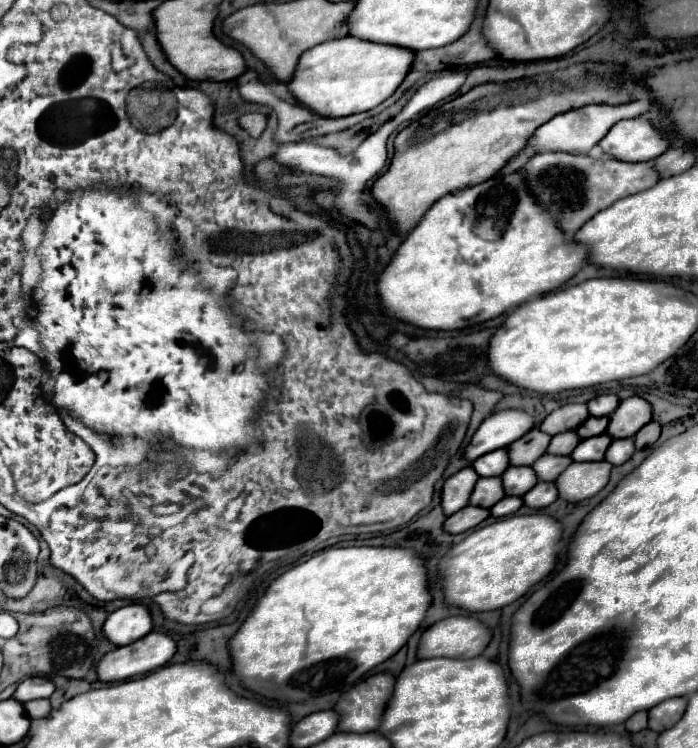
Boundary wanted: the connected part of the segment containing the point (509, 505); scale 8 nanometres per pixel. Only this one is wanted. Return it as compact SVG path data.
M504 496L496 506L492 506L490 508L490 512L492 512L492 516L496 516L496 518L502 518L502 516L510 516L510 514L514 514L514 512L518 512L520 508L522 508L522 504L524 504L524 500L522 498L512 498L512 496Z

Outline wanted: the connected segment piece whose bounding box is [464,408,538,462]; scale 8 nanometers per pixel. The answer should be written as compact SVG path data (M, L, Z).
M498 410L480 424L464 450L464 458L474 462L476 458L492 450L508 448L512 442L516 442L516 438L522 438L524 434L528 434L528 430L536 426L538 422L526 410Z

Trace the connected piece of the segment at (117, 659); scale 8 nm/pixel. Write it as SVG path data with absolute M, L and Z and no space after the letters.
M150 632L144 638L108 652L98 664L98 678L102 682L126 680L148 674L170 662L176 652L176 642L164 632Z

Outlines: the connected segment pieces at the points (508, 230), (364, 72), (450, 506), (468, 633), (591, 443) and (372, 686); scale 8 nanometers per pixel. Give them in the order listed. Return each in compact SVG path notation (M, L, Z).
M514 170L504 176L488 178L476 186L468 186L468 190L460 190L460 194L448 194L448 196L440 198L436 202L436 206L432 206L428 210L428 214L424 214L424 218L418 222L418 226L412 228L412 232L406 236L406 240L396 250L392 262L380 274L378 296L380 296L380 304L382 304L384 312L398 320L404 320L408 324L414 324L414 326L420 326L426 330L456 330L456 328L464 328L468 324L492 320L492 318L500 316L502 312L506 312L508 308L520 306L522 302L528 302L530 298L534 298L538 294L558 290L562 284L566 284L570 278L574 278L586 264L588 264L588 246L572 240L570 236L560 234L560 230L556 230L556 226L552 226L552 218L548 218L548 214L544 214L544 210L540 210L540 206L536 206L536 198L532 198L532 194L528 194L528 190L524 190L524 172Z
M356 36L328 40L314 46L300 58L290 90L304 106L322 116L350 116L366 112L396 92L412 68L412 58L416 58L416 52L408 48L376 44Z
M468 466L444 482L444 486L442 486L442 508L444 508L446 516L468 506L468 500L470 500L470 494L474 490L476 480L478 480L476 470L472 466Z
M450 616L430 626L422 638L420 658L472 658L480 656L492 640L492 630L472 616Z
M600 434L596 438L580 440L576 450L572 452L572 460L576 462L590 462L590 460L604 460L608 446L612 444L612 438L608 434Z
M380 672L358 682L352 690L344 692L336 708L340 712L342 732L374 732L382 724L384 708L392 698L396 676Z

